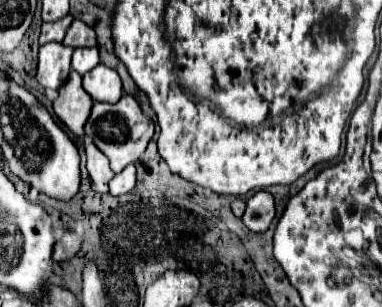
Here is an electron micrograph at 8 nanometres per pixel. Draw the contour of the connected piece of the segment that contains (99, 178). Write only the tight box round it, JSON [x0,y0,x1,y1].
[86,143,114,193]

